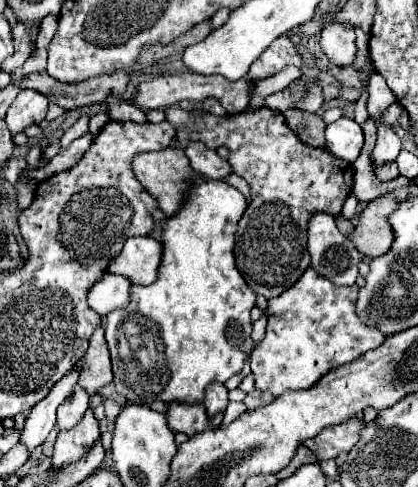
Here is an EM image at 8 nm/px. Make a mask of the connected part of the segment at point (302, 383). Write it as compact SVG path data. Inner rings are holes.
M307 269L301 279L289 287L289 291L283 291L279 297L267 301L267 333L265 337L255 345L251 353L251 371L255 375L255 389L269 391L275 397L281 397L287 391L297 389L311 389L323 375L327 375L331 369L347 365L357 361L363 353L369 349L375 349L383 343L385 335L377 331L375 327L369 327L359 315L357 315L357 291L359 285L353 287L335 287L329 279L323 279L315 273L315 269Z

